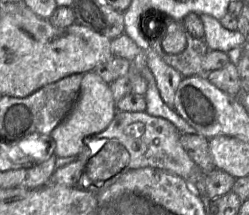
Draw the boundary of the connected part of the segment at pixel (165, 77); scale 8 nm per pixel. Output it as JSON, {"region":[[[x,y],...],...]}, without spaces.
{"region":[[[150,44],[150,49],[144,53],[144,56],[145,56],[145,64],[150,68],[155,77],[160,96],[170,108],[174,109],[173,104],[174,104],[175,92],[179,84],[181,83],[183,76],[176,69],[168,65],[157,53],[155,53],[151,49],[151,44]]]}

